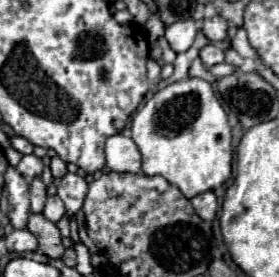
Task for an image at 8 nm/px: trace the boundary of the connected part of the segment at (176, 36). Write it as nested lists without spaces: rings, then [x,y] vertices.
[[[193,18],[181,20],[165,30],[165,38],[175,52],[187,52],[195,40],[197,30],[199,30],[199,24]]]

